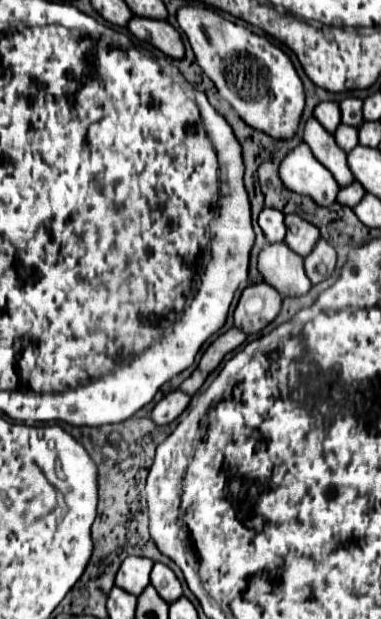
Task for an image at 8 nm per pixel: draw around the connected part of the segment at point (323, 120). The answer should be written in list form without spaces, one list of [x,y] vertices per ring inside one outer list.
[[[321,101],[315,111],[313,111],[313,117],[329,131],[329,133],[335,133],[337,125],[341,123],[341,113],[339,113],[339,105],[333,103],[333,101]]]

